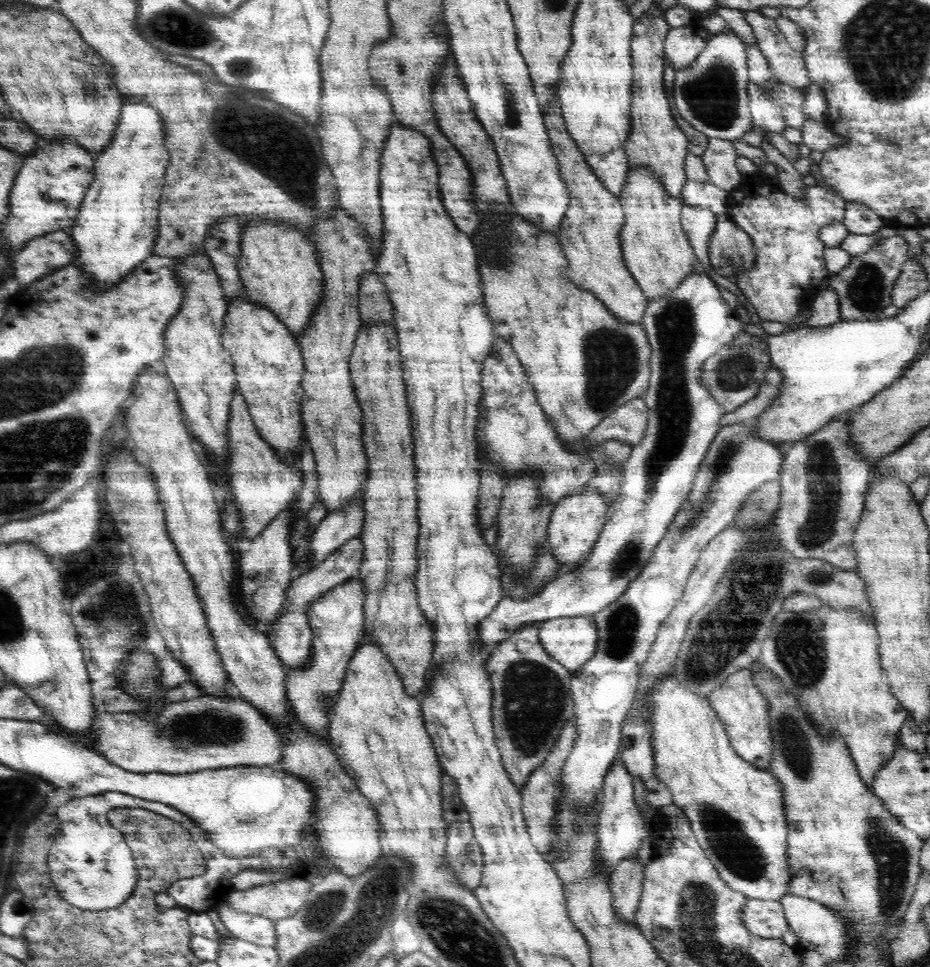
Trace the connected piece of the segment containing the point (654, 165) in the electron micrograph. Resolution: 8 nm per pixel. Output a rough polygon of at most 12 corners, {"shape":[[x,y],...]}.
{"shape":[[634,23],[629,168],[650,167],[682,203],[688,139],[664,87],[670,25]]}

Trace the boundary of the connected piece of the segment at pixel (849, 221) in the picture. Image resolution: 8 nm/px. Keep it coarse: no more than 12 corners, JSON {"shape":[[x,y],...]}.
{"shape":[[848,202],[843,224],[852,234],[876,234],[885,221],[868,206]]}

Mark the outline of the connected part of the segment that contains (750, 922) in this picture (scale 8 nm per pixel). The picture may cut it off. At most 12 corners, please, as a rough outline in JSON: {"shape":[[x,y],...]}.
{"shape":[[748,899],[741,919],[763,941],[790,930],[782,905]]}

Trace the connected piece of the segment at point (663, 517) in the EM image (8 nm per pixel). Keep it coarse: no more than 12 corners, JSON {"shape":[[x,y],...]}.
{"shape":[[701,267],[641,324],[648,424],[589,555],[480,622],[591,616],[648,564],[726,413],[705,360],[745,333]]}

